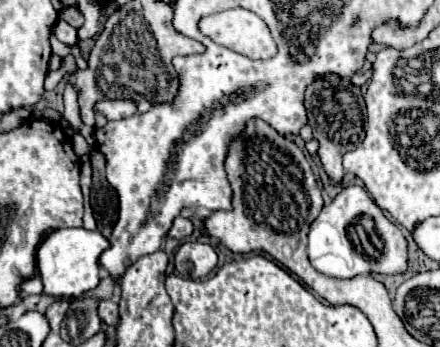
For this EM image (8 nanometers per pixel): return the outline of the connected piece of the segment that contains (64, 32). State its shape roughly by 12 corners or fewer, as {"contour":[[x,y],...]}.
{"contour":[[58,21],[52,31],[62,43],[76,41],[76,29]]}

